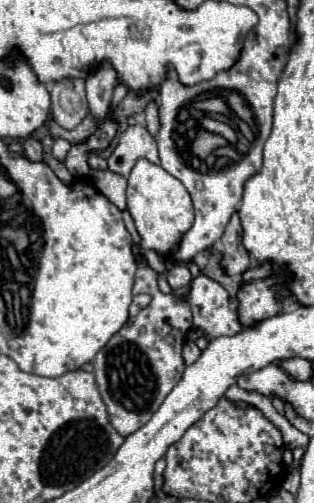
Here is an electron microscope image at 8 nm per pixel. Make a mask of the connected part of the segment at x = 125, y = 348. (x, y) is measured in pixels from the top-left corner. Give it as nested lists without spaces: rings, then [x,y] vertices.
[[[142,248],[140,256],[142,260],[136,270],[134,292],[150,294],[152,302],[142,308],[138,316],[130,318],[92,360],[96,384],[106,404],[110,424],[120,436],[130,436],[132,432],[142,428],[182,378],[182,344],[188,330],[192,328],[192,312],[188,300],[176,298],[172,294],[162,294],[156,284],[158,274],[148,266]]]

